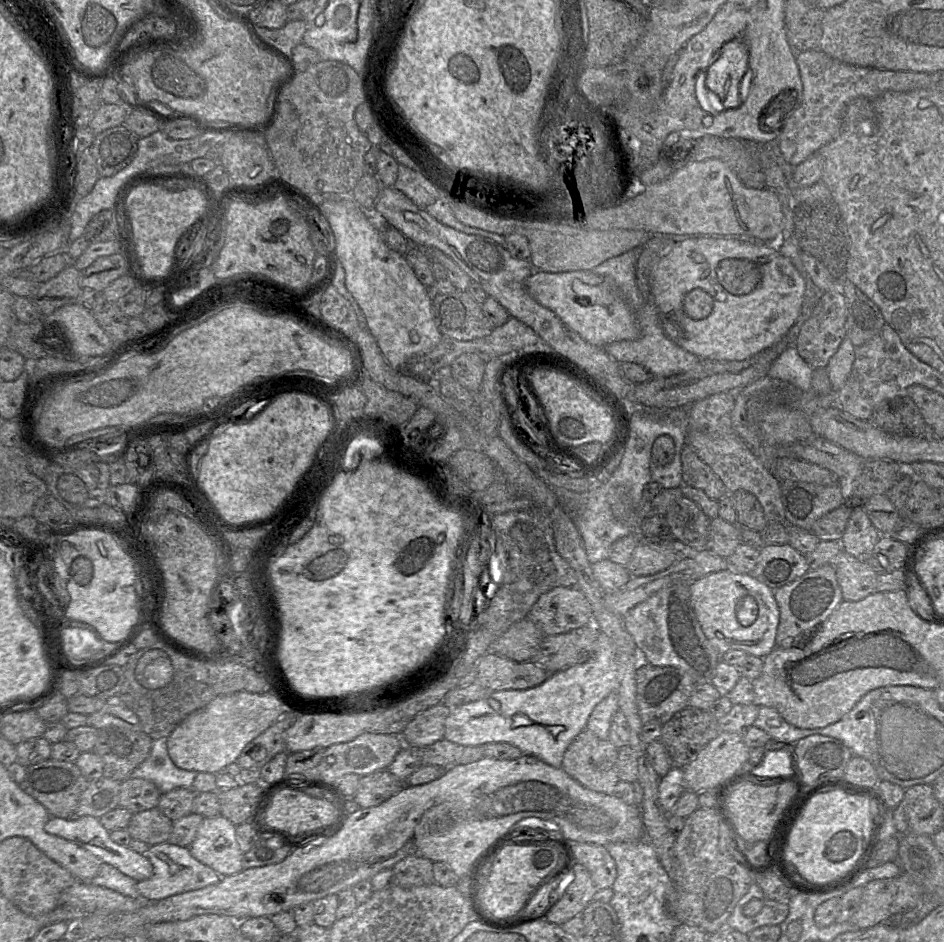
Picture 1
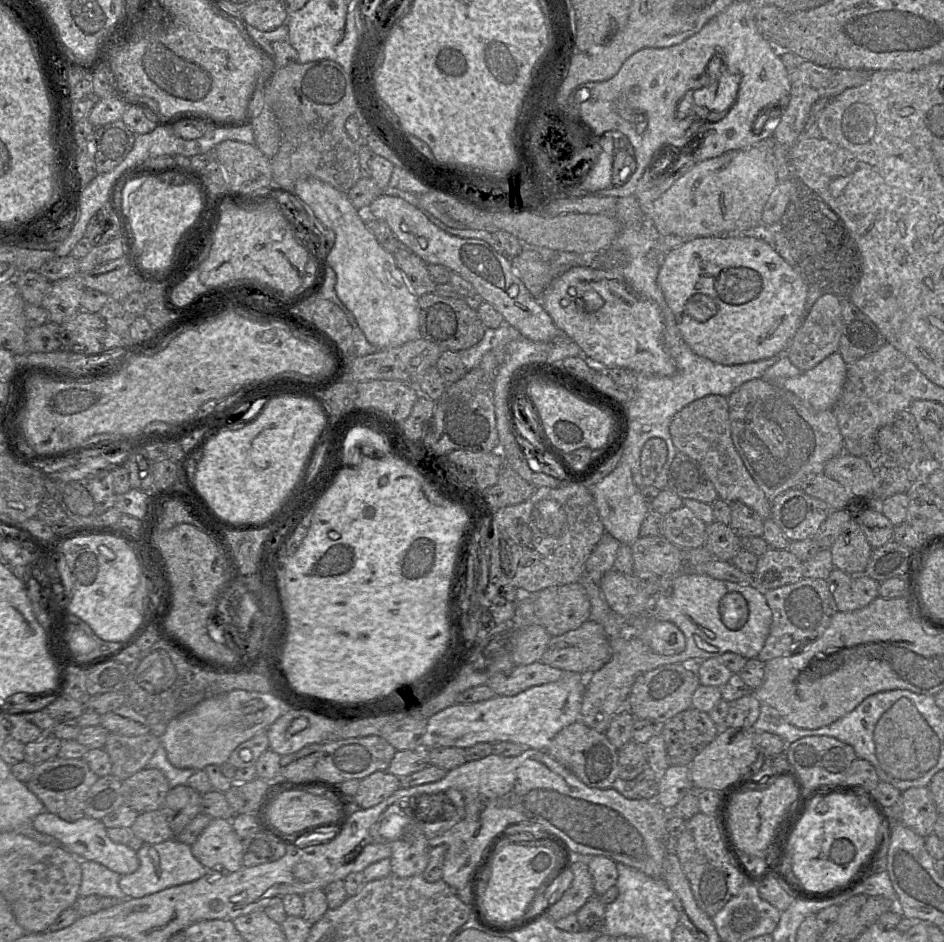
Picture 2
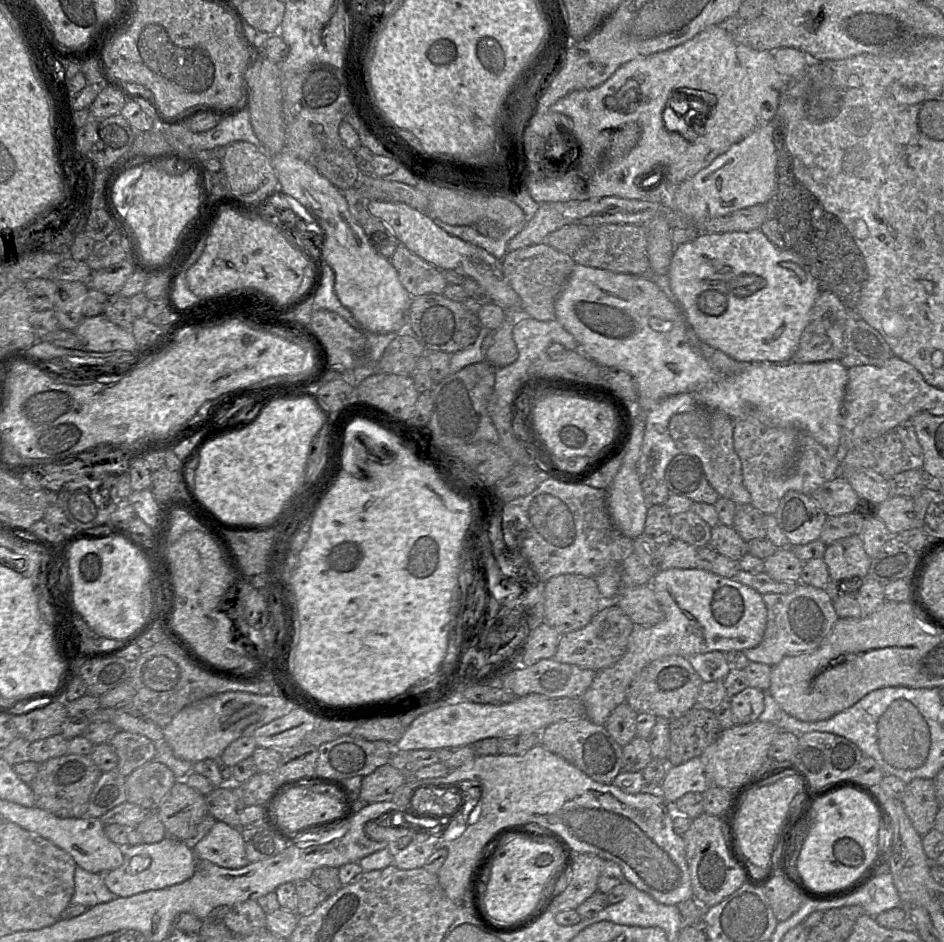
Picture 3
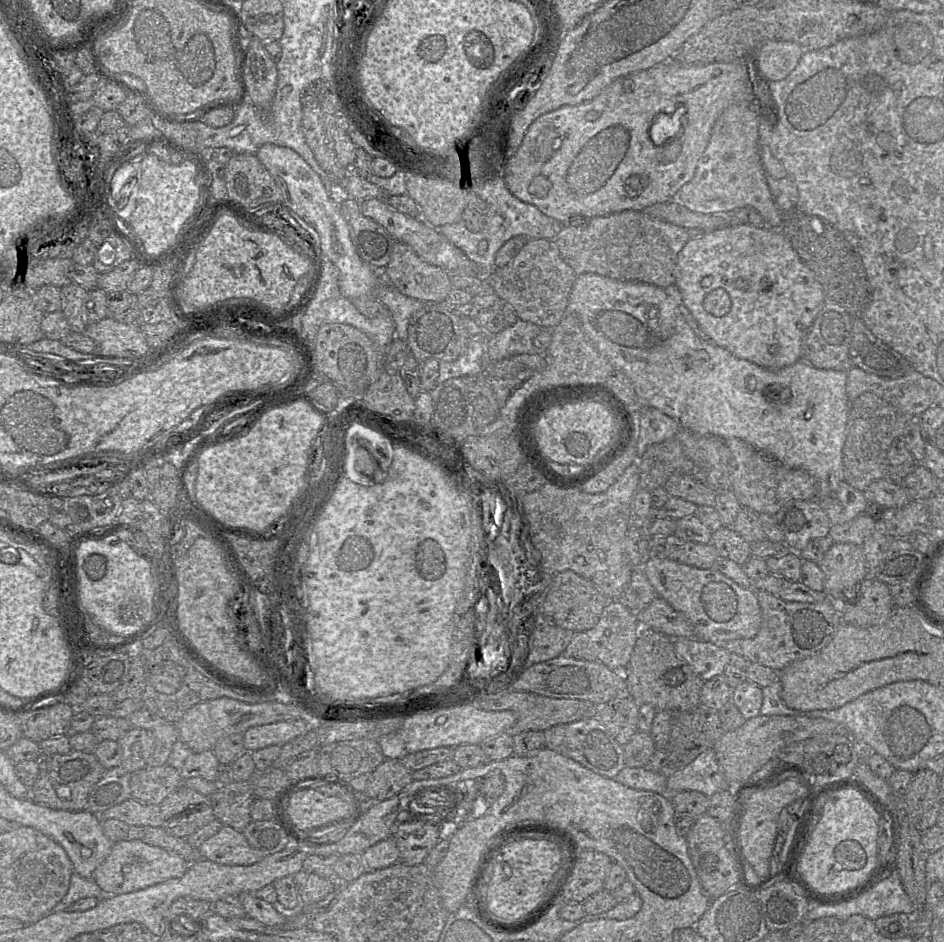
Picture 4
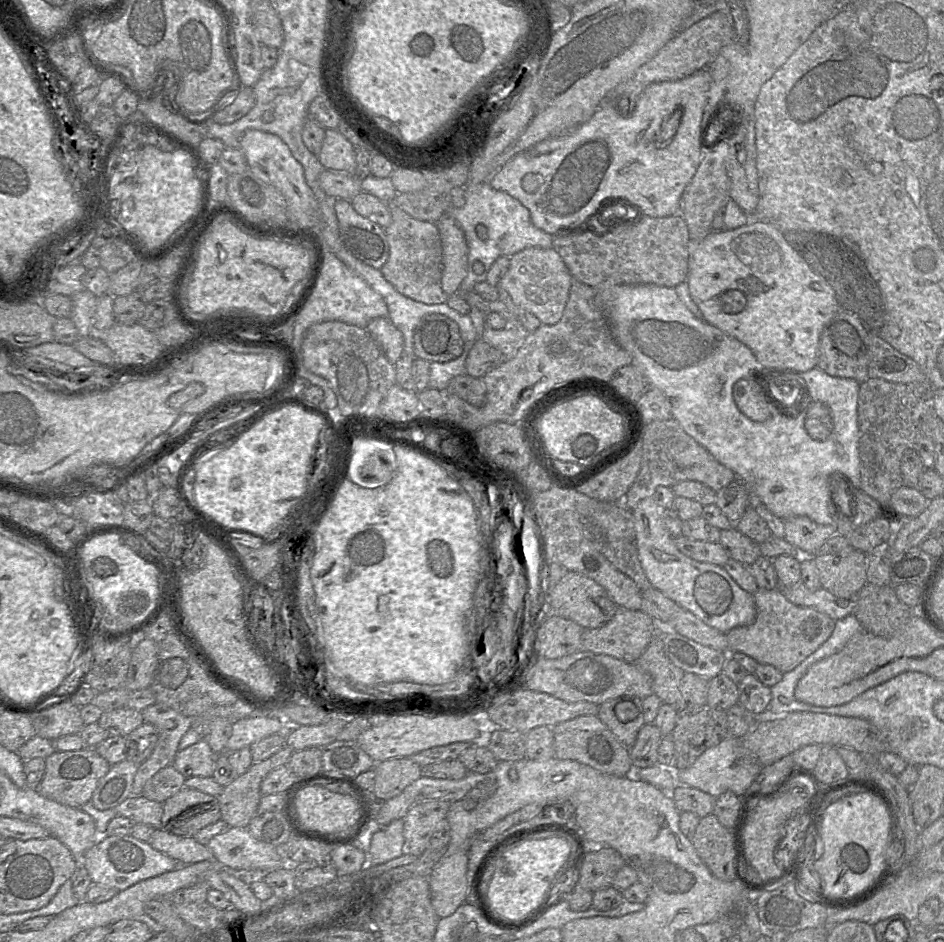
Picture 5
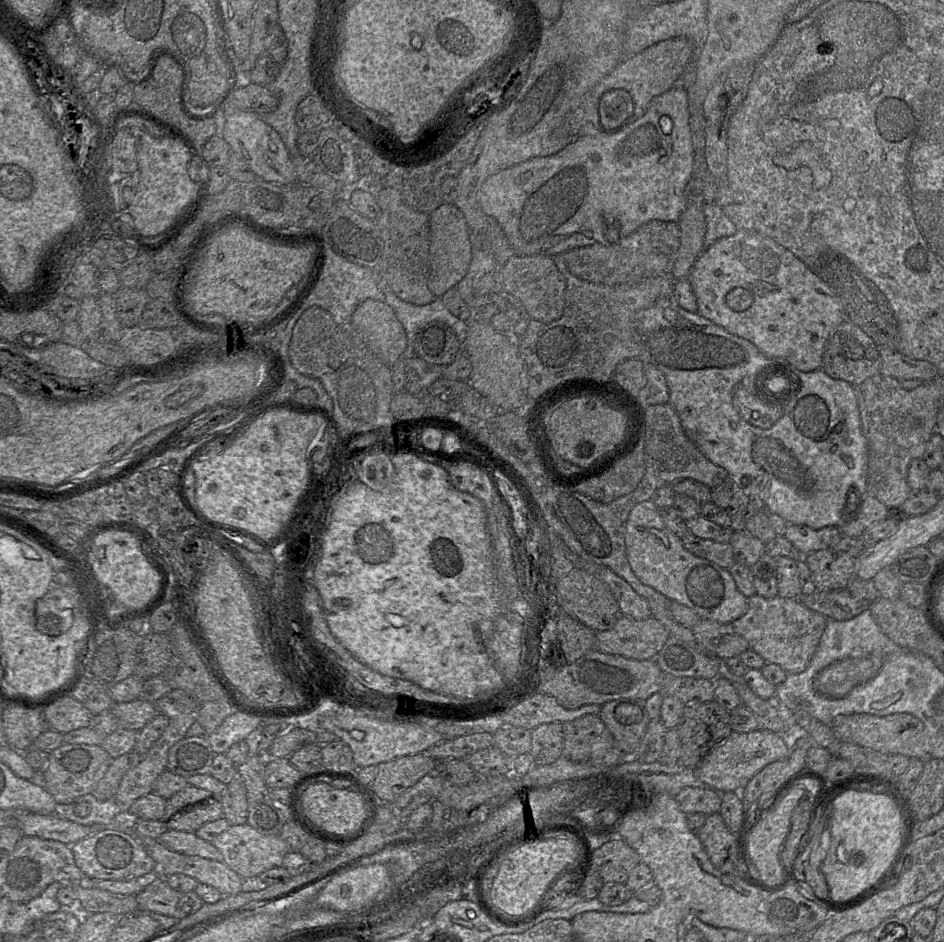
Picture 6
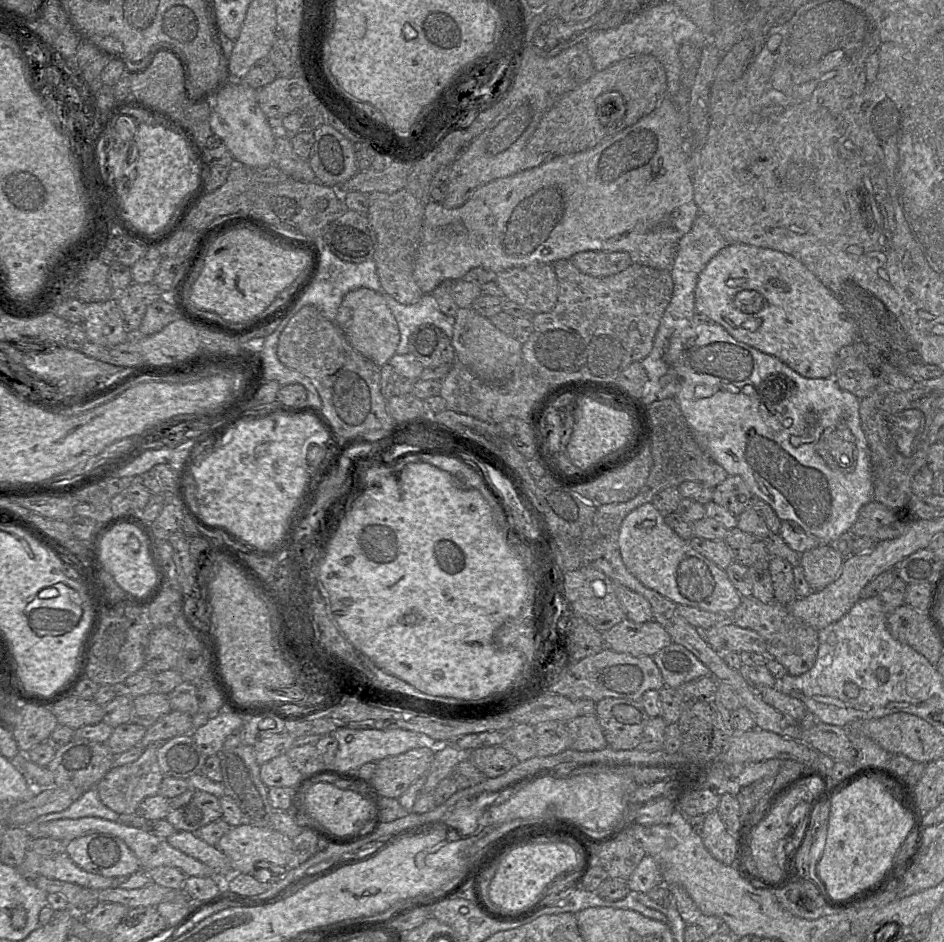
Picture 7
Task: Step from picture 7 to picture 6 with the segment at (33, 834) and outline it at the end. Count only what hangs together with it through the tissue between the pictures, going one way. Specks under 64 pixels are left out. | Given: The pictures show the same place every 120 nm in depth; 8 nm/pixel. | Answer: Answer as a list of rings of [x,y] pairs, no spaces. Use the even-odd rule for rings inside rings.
[[[93,793],[83,795],[76,798],[68,804],[58,804],[57,811],[53,814],[58,814],[61,817],[77,822],[82,825],[104,824],[111,825],[114,818],[123,810],[123,806],[116,799],[99,800]]]

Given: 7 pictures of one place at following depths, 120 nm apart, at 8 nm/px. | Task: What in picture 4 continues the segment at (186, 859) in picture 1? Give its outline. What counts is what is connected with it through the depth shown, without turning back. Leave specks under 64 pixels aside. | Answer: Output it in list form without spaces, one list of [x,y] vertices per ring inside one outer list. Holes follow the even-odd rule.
[[[124,839],[113,844],[110,854],[94,872],[97,885],[108,894],[125,894],[184,875],[189,863],[179,854],[148,844],[143,839]]]

